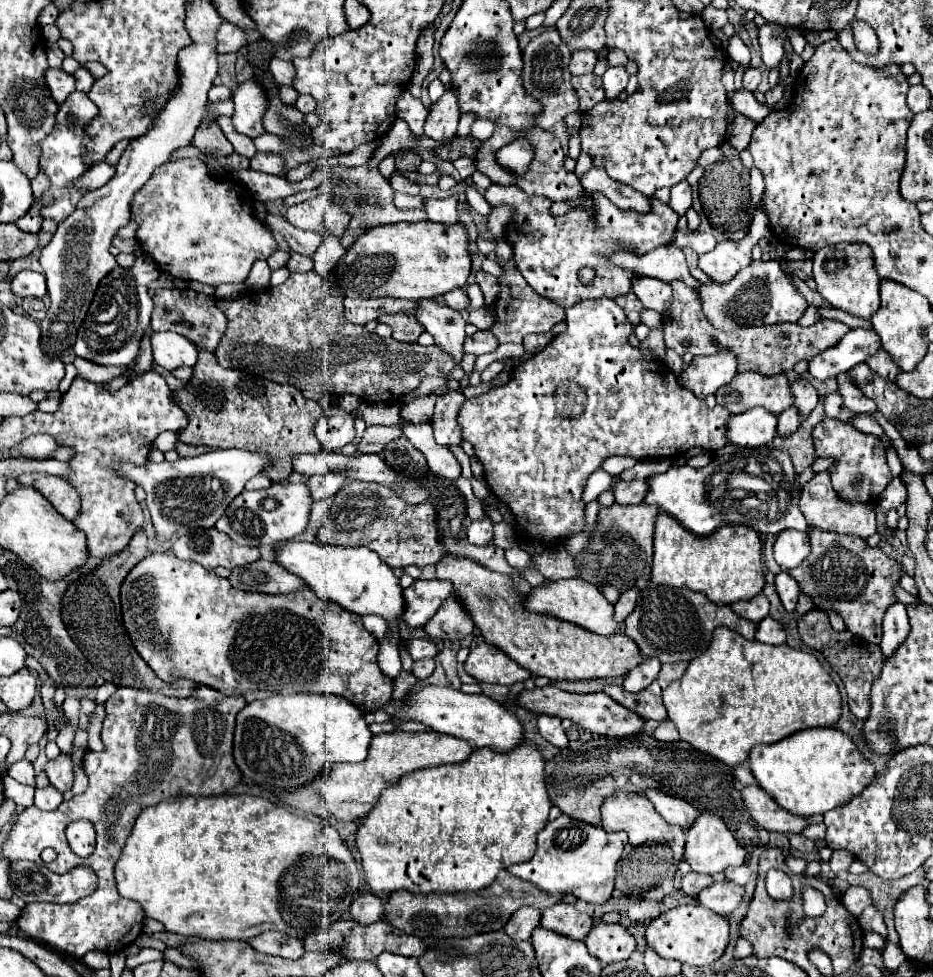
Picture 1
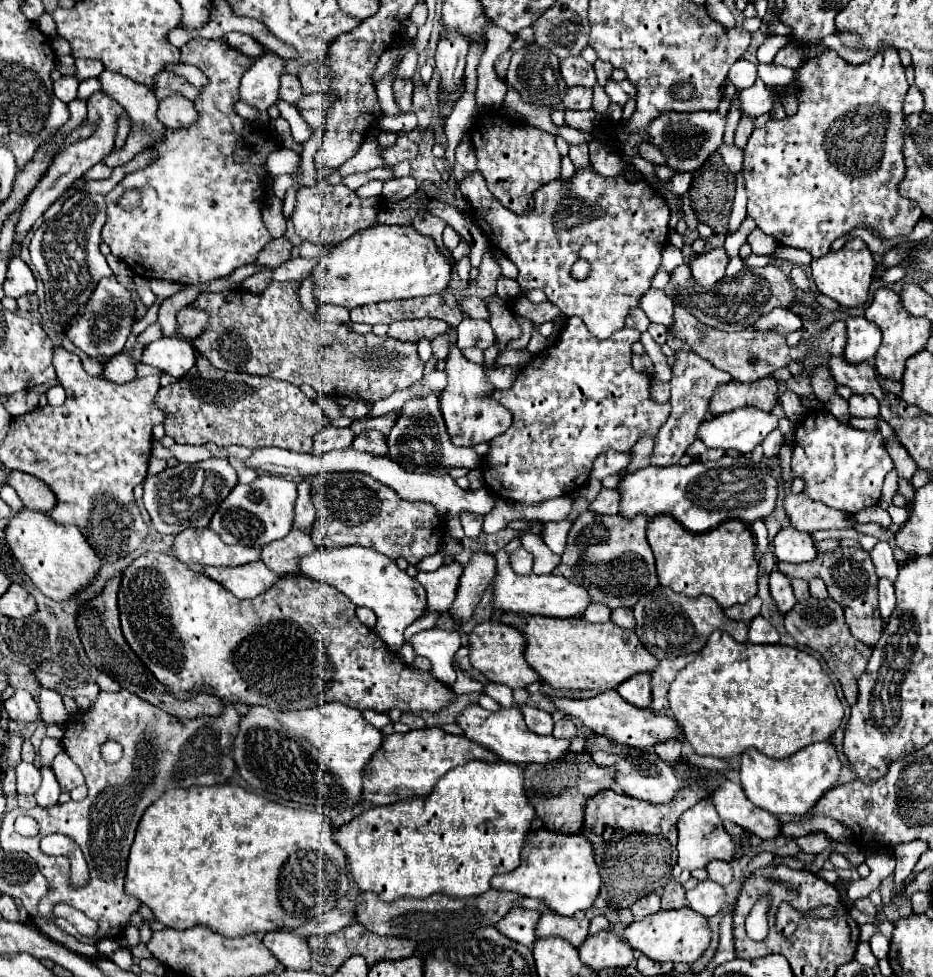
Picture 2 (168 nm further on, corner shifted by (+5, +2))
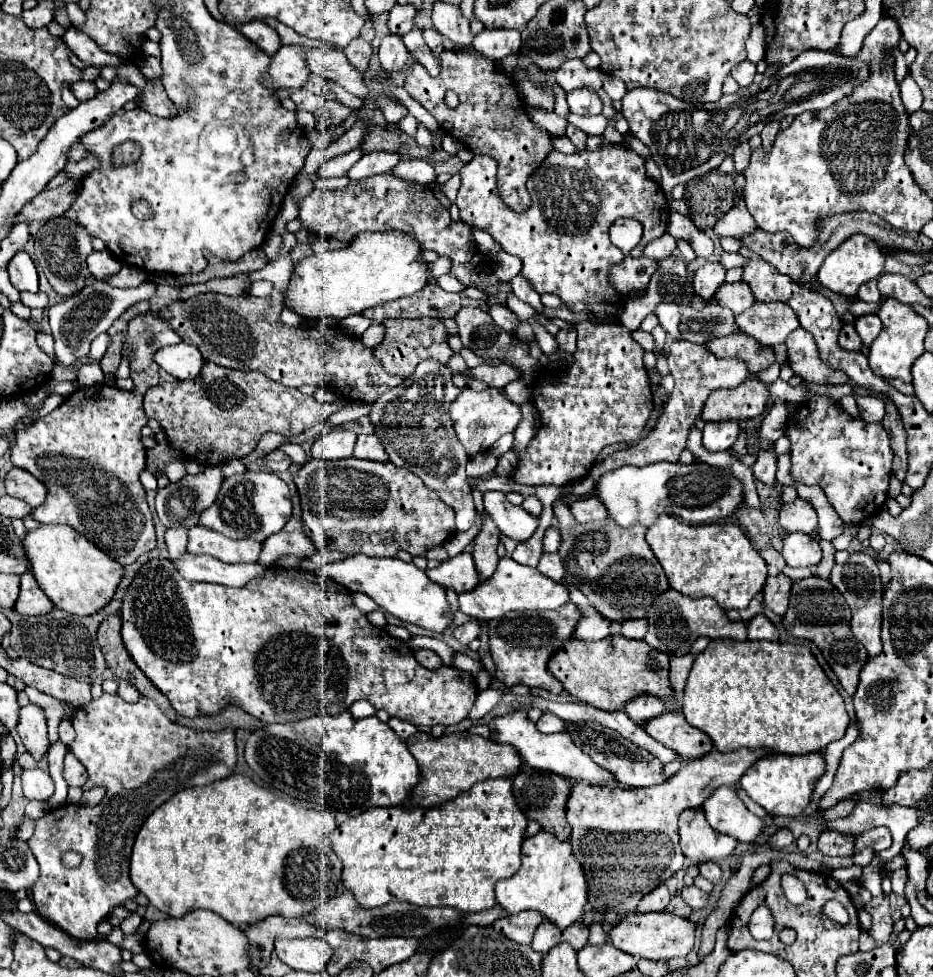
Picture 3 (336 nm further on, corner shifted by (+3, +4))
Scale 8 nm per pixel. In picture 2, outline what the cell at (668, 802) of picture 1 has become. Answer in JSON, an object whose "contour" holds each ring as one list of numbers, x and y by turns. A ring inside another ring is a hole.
{"contour":[[598,735,594,743,586,743,584,749,592,755,592,759,600,767,612,767,616,769,616,783,620,791,624,791,630,797,644,799,648,803,670,803,680,787,680,779,674,775,672,767,668,767,658,755,648,753,646,749,636,749,636,747,626,747,620,743,612,743,610,739]]}

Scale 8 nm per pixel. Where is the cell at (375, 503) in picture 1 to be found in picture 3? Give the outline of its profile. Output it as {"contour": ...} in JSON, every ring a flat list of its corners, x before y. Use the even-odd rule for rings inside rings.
{"contour":[[348,457,348,459,336,459,336,461,306,461,300,471,294,475,294,483,298,487,300,493,300,501,302,501,302,527,304,527,304,535,318,547,318,549,334,549,334,551,342,551,344,555,352,557,352,555,368,555,368,557,396,557,398,551,408,551,410,555,426,555,426,551,430,547,442,545,454,531,454,511,452,507,448,507,432,489,428,489,420,479,416,479,416,475,412,475,412,471,408,469,400,469,394,463,378,463,378,461,364,461,364,459,356,459,356,457]]}

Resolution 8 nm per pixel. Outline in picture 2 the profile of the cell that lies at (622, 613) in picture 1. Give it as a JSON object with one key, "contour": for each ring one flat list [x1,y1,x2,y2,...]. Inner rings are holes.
{"contour":[[614,609,612,611,612,617,610,617,612,623,616,623,618,627,624,627,624,629,634,629,634,615,630,609]]}

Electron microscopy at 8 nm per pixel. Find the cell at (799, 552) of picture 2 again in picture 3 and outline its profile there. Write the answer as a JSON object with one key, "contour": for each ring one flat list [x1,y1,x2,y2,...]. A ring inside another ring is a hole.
{"contour":[[788,533,782,555,788,567,816,567,822,559,822,549,808,533]]}

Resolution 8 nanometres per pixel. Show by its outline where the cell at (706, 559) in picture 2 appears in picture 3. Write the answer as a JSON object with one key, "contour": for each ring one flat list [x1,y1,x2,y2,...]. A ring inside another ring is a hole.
{"contour":[[660,515,646,531,646,543,662,565,672,589,688,597,712,597,722,609,744,609,762,591,768,567,744,531,734,523,688,525]]}

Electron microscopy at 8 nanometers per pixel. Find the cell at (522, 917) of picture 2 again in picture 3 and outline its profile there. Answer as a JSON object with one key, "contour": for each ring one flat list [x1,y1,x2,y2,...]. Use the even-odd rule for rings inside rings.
{"contour":[[520,911,520,915,508,915,492,923,492,927,502,933,504,937,516,941,516,943,528,943,532,941,532,935,536,927,540,925,542,915,536,911]]}

